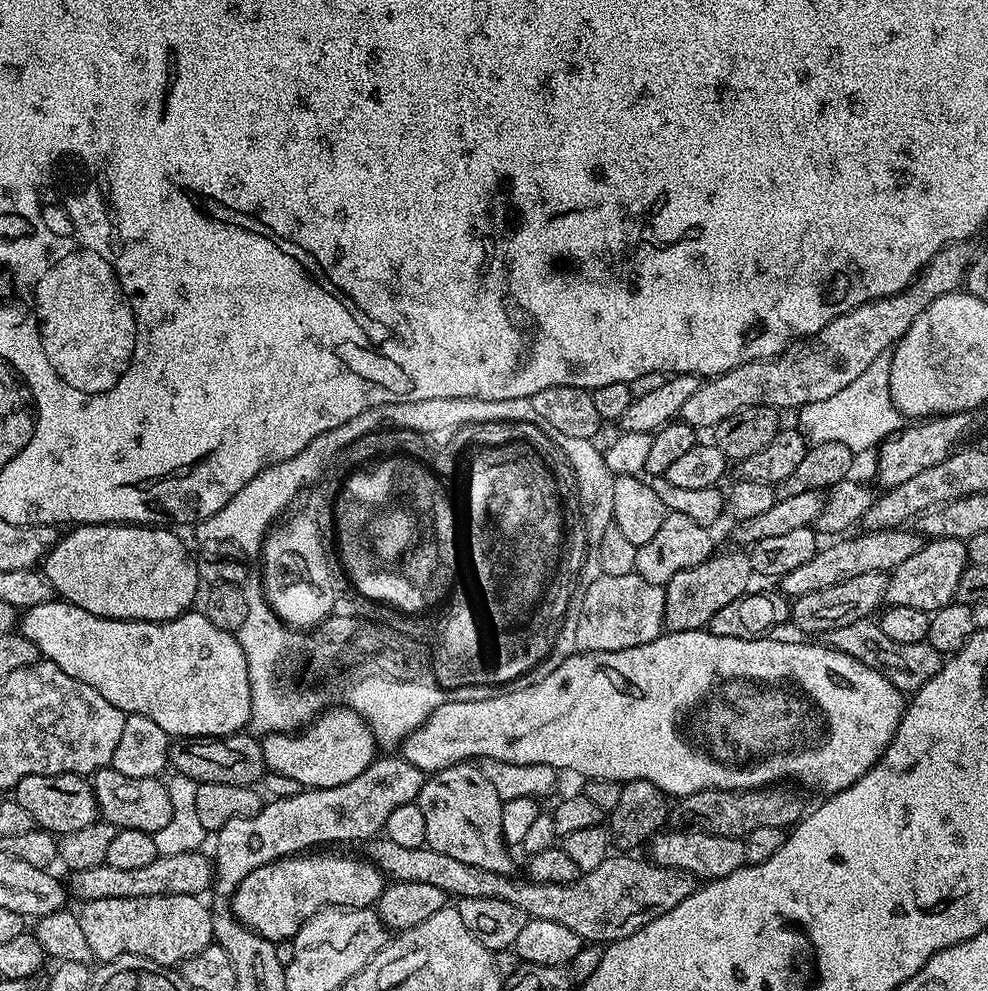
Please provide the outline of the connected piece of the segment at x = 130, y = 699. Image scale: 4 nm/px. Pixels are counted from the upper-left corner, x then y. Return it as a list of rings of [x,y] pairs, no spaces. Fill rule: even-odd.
[[[54,598],[50,602],[42,602],[42,606],[34,606],[27,609],[19,617],[18,632],[19,635],[30,638],[34,642],[34,646],[38,646],[41,657],[52,664],[56,664],[58,670],[66,670],[66,674],[70,674],[74,678],[86,682],[86,686],[94,686],[94,690],[98,690],[98,694],[102,694],[102,698],[106,698],[106,702],[114,702],[114,706],[118,706],[126,714],[145,716],[154,722],[158,722],[158,726],[162,726],[162,730],[166,730],[169,737],[207,738],[209,736],[230,736],[239,733],[243,729],[240,727],[243,724],[245,727],[249,723],[252,710],[250,706],[250,678],[246,670],[246,658],[242,654],[239,639],[233,633],[226,630],[218,630],[218,626],[214,626],[214,622],[210,622],[199,611],[189,610],[182,616],[176,616],[173,620],[163,622],[153,622],[150,620],[107,620],[101,616],[90,614],[78,606],[69,604],[66,600]]]

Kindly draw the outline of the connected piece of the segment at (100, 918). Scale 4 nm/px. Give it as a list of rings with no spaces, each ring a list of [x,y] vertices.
[[[162,894],[150,898],[98,898],[86,900],[79,905],[78,915],[82,934],[90,945],[93,957],[97,961],[107,962],[119,956],[145,956],[156,964],[165,966],[179,965],[186,958],[198,954],[206,945],[213,943],[211,907],[203,904],[200,896],[186,894]]]

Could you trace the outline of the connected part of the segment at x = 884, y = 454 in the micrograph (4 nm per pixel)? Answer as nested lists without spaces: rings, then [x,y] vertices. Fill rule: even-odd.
[[[951,412],[945,416],[934,416],[923,422],[912,422],[909,426],[901,427],[894,436],[889,436],[879,445],[880,457],[876,460],[876,480],[881,489],[887,490],[894,486],[902,486],[922,470],[930,470],[930,466],[938,466],[946,457],[952,455],[965,443],[968,431],[972,428],[972,412]]]

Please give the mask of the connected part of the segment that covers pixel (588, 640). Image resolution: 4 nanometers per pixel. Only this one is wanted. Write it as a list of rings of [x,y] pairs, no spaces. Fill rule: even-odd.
[[[635,571],[613,577],[600,576],[596,582],[583,589],[580,600],[580,613],[577,615],[577,649],[581,652],[630,650],[634,646],[654,642],[665,631],[664,607],[666,606],[666,598],[664,597],[664,588],[654,582],[646,582],[646,578],[637,576]]]

